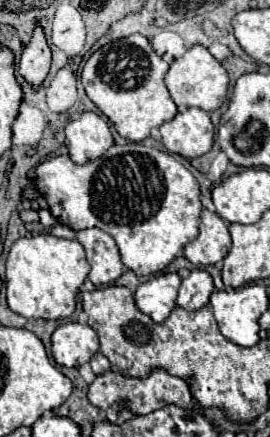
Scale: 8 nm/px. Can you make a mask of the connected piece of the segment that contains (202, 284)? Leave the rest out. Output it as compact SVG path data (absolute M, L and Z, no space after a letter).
M193 269L189 277L183 279L179 287L177 305L187 311L197 311L209 305L209 297L213 293L213 279L203 269Z

